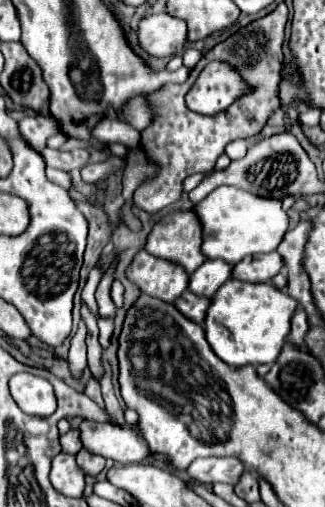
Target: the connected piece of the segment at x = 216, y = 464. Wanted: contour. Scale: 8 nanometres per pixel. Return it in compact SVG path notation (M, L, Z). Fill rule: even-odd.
M197 458L187 468L191 480L201 484L225 482L235 486L243 474L245 466L237 458Z

